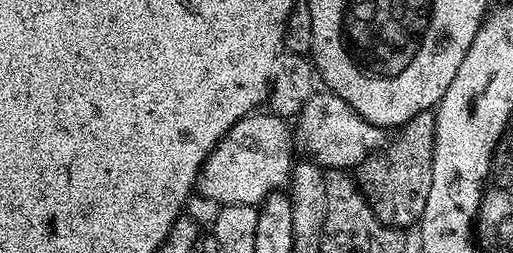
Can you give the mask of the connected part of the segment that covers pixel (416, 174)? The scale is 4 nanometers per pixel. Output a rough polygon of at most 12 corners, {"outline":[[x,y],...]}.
{"outline":[[435,115],[403,125],[359,169],[382,223],[419,225],[434,178]]}

